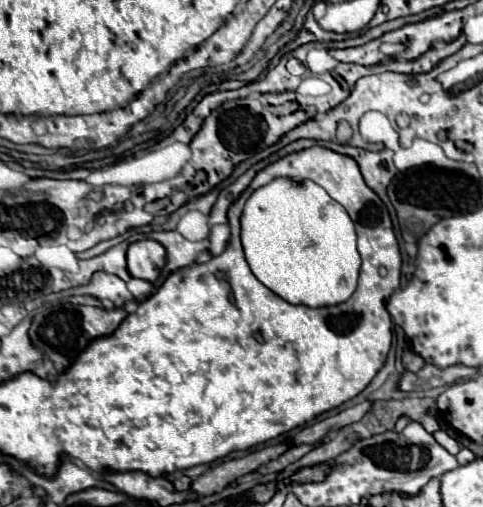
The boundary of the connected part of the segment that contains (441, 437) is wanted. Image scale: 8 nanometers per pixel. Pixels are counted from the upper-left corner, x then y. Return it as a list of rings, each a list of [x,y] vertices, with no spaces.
[[[437,430],[435,434],[433,434],[433,438],[449,452],[449,454],[453,454],[453,456],[457,456],[459,454],[459,450],[461,450],[461,444],[455,440],[455,438],[451,438],[447,432],[443,432],[443,430]]]

